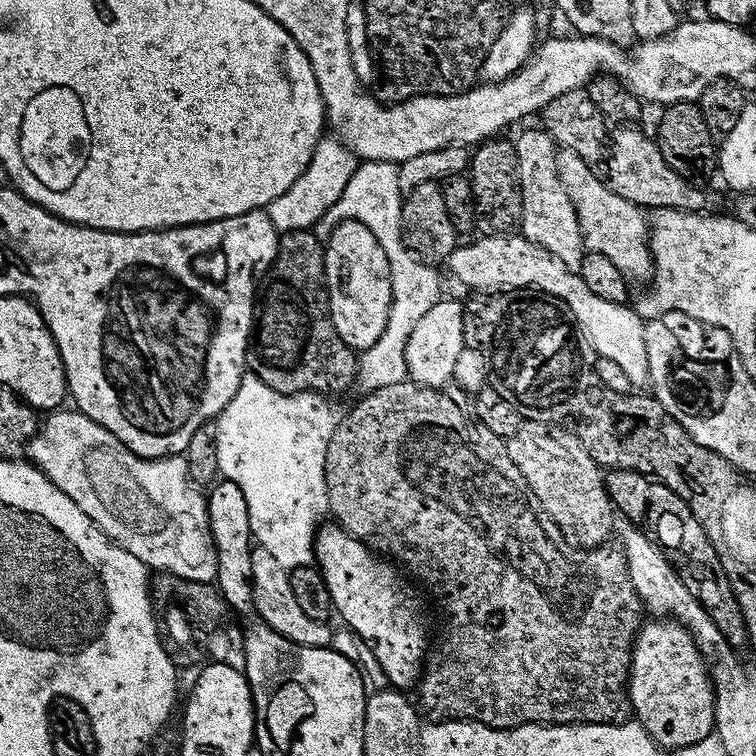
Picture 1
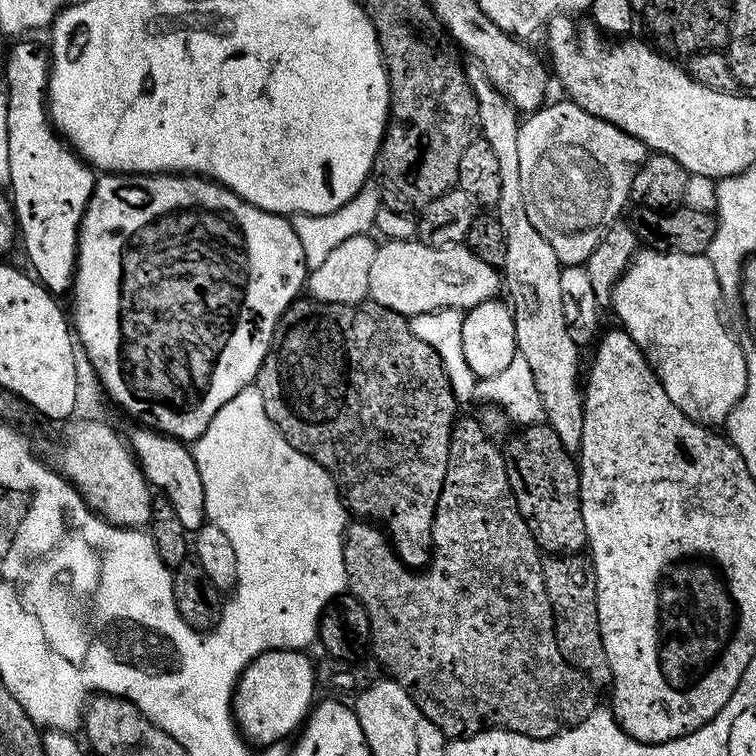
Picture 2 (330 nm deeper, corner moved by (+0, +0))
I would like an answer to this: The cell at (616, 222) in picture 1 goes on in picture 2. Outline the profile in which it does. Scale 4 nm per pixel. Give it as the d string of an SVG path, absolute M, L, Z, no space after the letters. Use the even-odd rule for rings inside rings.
M650 247L637 251L632 257L632 263L613 289L610 301L610 308L620 319L617 321L648 357L666 394L670 394L670 402L674 402L682 414L705 426L723 425L746 390L745 349L740 348L731 330L724 325L720 303L720 280L707 255L691 256Z

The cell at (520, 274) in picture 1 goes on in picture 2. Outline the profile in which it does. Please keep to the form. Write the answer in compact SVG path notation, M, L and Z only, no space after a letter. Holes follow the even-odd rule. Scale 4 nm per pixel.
M416 238L389 239L381 243L374 254L368 296L371 303L381 304L411 318L440 308L467 310L487 300L497 299L501 288L502 276L497 268L482 262L482 258L464 244L432 248Z

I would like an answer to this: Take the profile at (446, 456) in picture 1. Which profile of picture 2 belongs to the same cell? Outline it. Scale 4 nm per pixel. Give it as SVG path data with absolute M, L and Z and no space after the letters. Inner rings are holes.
M464 418L457 419L452 429L452 441L450 442L450 454L448 455L448 469L446 470L446 478L444 479L444 485L442 486L442 494L438 498L438 506L436 507L436 513L434 514L434 522L432 523L432 550L426 567L423 570L413 570L406 567L406 565L403 564L398 557L396 557L396 552L392 549L391 543L383 527L377 526L375 523L367 520L356 518L353 519L344 530L344 565L346 566L346 578L348 579L347 591L351 593L351 595L356 596L358 598L358 602L362 602L362 606L368 615L368 621L370 622L370 634L372 635L372 639L370 641L371 655L376 655L377 662L380 663L386 671L388 671L385 673L387 673L391 679L395 680L397 684L401 684L404 687L406 694L410 694L410 698L418 706L418 710L422 710L422 714L426 714L426 718L430 718L430 722L434 722L434 726L438 726L438 730L449 741L463 740L466 736L476 736L480 732L487 732L489 728L506 728L509 730L518 731L524 736L529 736L535 740L548 740L550 737L558 735L559 732L566 731L567 728L578 726L593 712L595 708L597 708L597 689L590 683L589 680L587 680L587 678L585 678L585 676L583 676L583 674L581 674L579 670L576 668L571 668L566 662L566 658L560 652L560 647L556 641L556 621L552 618L552 607L550 606L548 595L544 589L542 552L540 548L537 547L535 538L527 528L526 522L523 520L522 514L519 513L518 506L515 504L515 498L510 488L510 482L507 481L506 466L504 465L504 453L498 446L496 449L495 442L487 436L486 433L488 432L482 427L481 421L479 419L476 420L464 420Z

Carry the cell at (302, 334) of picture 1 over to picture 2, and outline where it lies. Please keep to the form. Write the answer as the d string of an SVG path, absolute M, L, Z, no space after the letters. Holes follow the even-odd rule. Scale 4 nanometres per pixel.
M297 298L282 314L276 323L276 333L272 339L270 350L262 362L254 386L262 394L262 402L270 422L302 454L306 454L318 466L322 466L334 477L339 485L340 499L344 507L353 517L375 522L383 527L396 557L413 570L420 570L427 565L432 550L432 523L438 506L438 498L442 494L442 486L448 469L448 455L452 441L452 429L458 419L458 405L450 390L450 378L446 378L446 370L442 366L442 358L434 354L434 350L408 325L409 317L398 314L381 304L363 302L359 304L328 304L313 298Z

